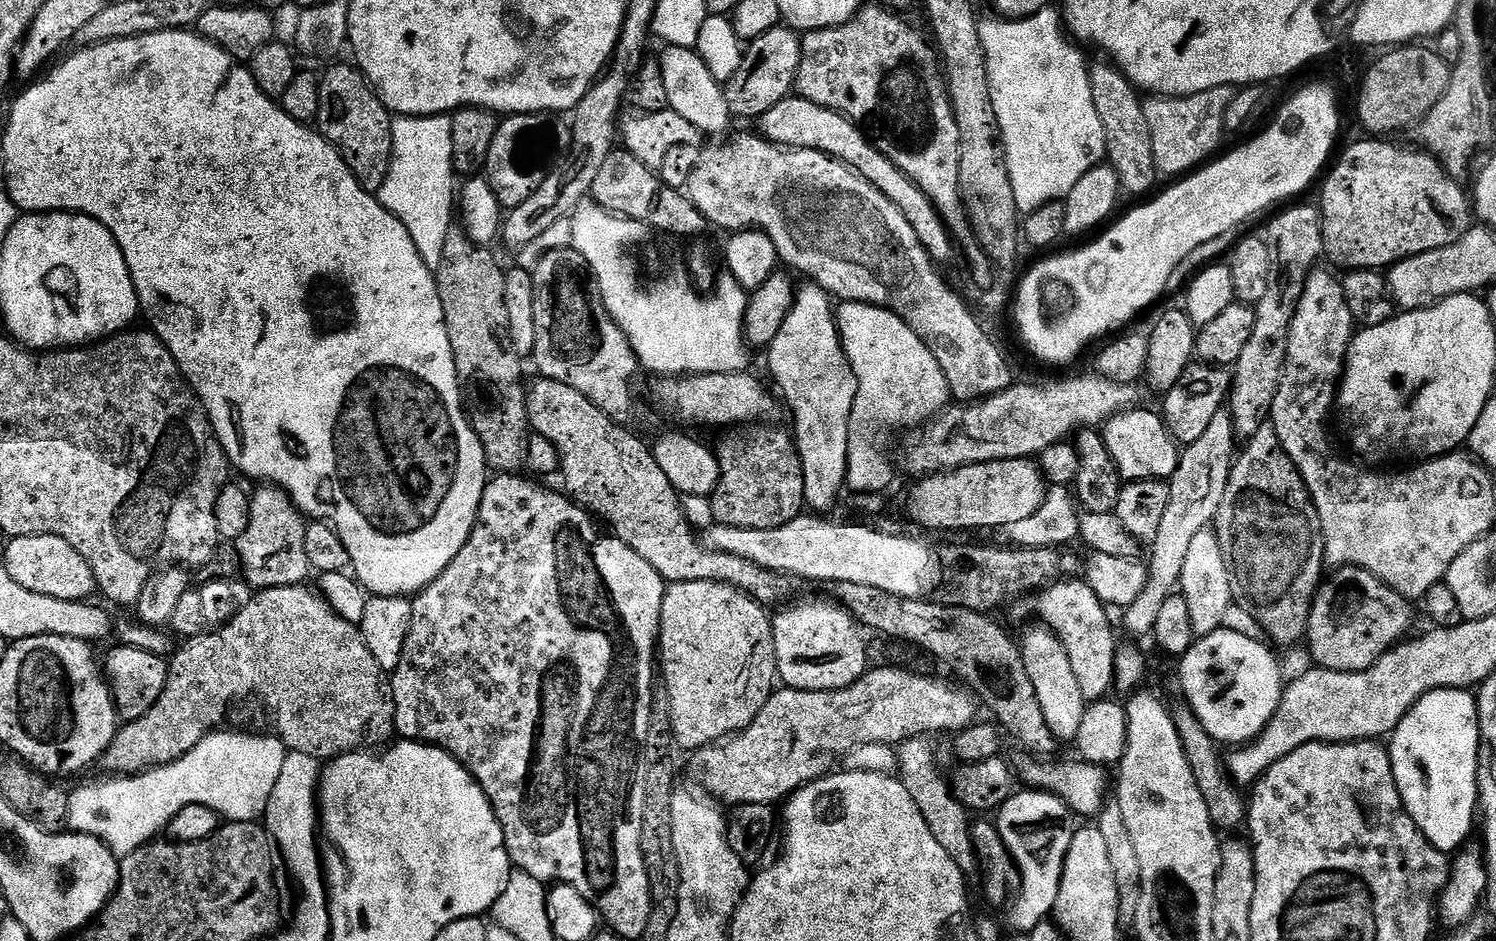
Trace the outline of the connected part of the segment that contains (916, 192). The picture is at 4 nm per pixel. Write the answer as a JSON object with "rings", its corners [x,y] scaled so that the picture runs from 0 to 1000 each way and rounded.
{"rings":[[[527,100],[523,108],[520,108],[520,113],[515,113],[512,121],[507,123],[507,132],[508,132],[507,143],[517,154],[522,157],[547,159],[551,162],[557,170],[561,170],[566,174],[576,190],[582,192],[590,207],[595,210],[595,215],[598,215],[600,223],[603,223],[606,236],[611,240],[611,249],[614,249],[618,265],[624,277],[629,278],[628,276],[636,274],[636,264],[638,268],[636,248],[634,245],[633,238],[626,227],[625,217],[605,183],[600,181],[594,172],[594,167],[584,150],[582,153],[572,137],[574,136],[573,129],[565,123],[564,119],[558,119],[541,108],[538,102]]]}

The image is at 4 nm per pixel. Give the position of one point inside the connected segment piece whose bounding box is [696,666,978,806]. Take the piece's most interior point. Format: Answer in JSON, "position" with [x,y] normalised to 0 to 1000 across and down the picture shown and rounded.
{"position":[532,784]}

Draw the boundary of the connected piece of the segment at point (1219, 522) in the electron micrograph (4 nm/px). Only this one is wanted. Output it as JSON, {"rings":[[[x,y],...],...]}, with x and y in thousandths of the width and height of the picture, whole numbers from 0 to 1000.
{"rings":[[[846,448],[838,462],[834,464],[832,472],[834,473],[830,480],[828,477],[828,484],[826,486],[824,494],[824,503],[820,516],[820,525],[817,525],[817,533],[813,543],[811,564],[814,572],[814,580],[817,580],[817,597],[820,601],[820,606],[822,612],[822,627],[824,628],[824,643],[830,645],[838,658],[839,666],[842,672],[845,671],[851,680],[851,682],[850,681],[851,685],[856,684],[858,689],[864,689],[868,680],[870,683],[874,677],[877,638],[880,634],[880,628],[884,620],[884,613],[882,611],[884,610],[885,604],[886,605],[884,559],[881,550],[881,542],[877,537],[877,527],[874,524],[874,519],[872,514],[870,507],[869,507],[869,502],[865,495],[865,491],[860,482],[860,478],[857,474],[854,461],[850,456],[850,450]]]}

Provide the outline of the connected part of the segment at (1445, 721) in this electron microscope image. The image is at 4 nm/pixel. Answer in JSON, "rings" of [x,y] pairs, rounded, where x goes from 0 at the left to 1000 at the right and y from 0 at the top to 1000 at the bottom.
{"rings":[[[963,731],[955,735],[944,756],[939,759],[932,778],[930,779],[930,786],[930,817],[939,859],[962,905],[971,908],[975,904],[981,895],[980,893],[984,884],[989,858],[989,755],[987,741],[983,734],[976,731]]]}

